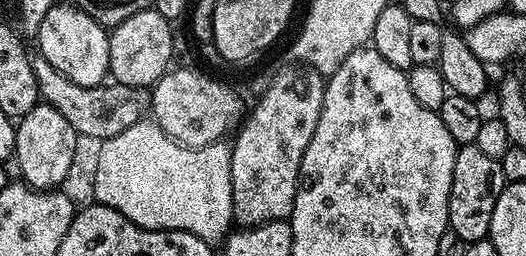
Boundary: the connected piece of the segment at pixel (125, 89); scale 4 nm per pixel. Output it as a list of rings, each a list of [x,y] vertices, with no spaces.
[[[37,57],[33,63],[36,85],[40,88],[40,98],[51,104],[70,120],[77,135],[95,140],[113,138],[118,132],[126,132],[134,124],[145,121],[150,110],[150,94],[138,86],[101,84],[99,86],[79,86],[62,72],[58,72],[45,58]]]

